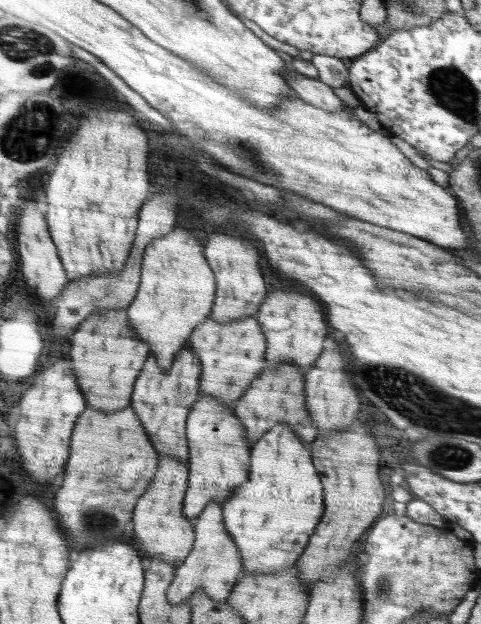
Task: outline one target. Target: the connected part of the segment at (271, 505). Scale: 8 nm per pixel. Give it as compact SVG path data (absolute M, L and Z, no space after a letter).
M277 424L251 448L249 478L222 504L225 531L241 553L242 573L273 573L292 567L321 520L324 489L308 446L291 426Z

